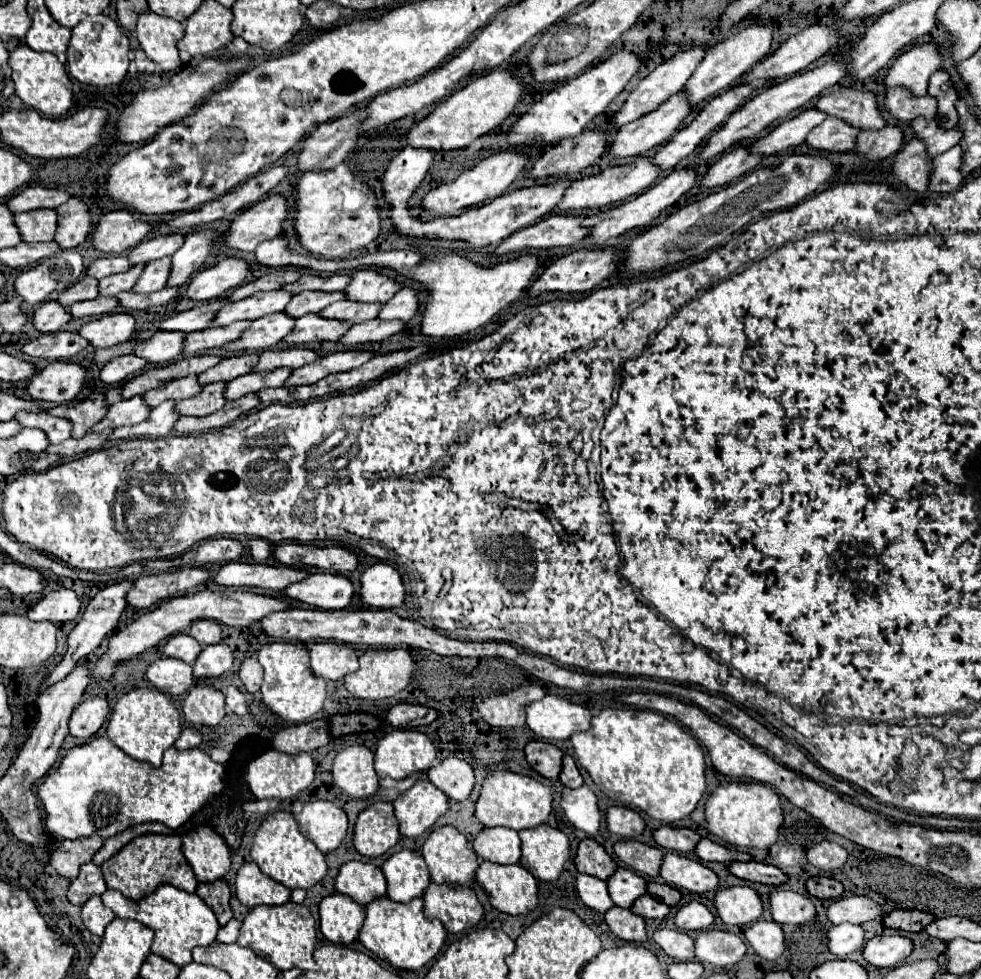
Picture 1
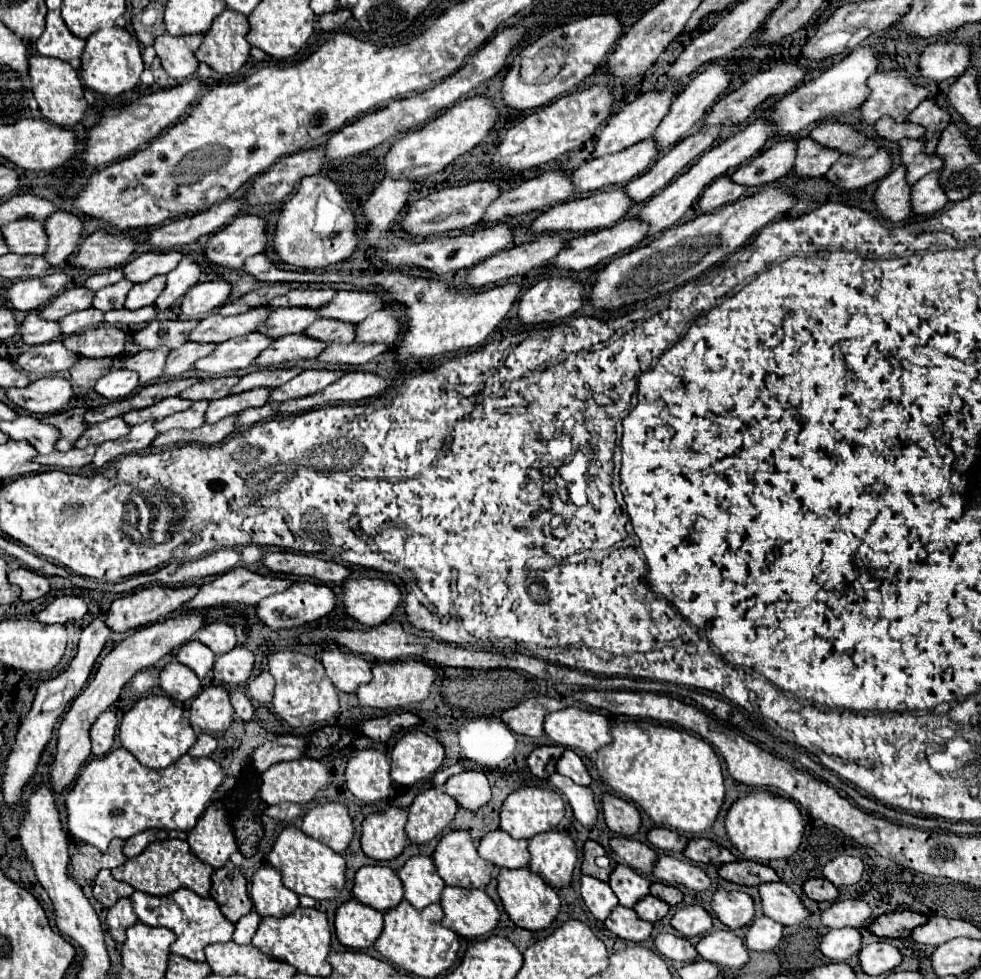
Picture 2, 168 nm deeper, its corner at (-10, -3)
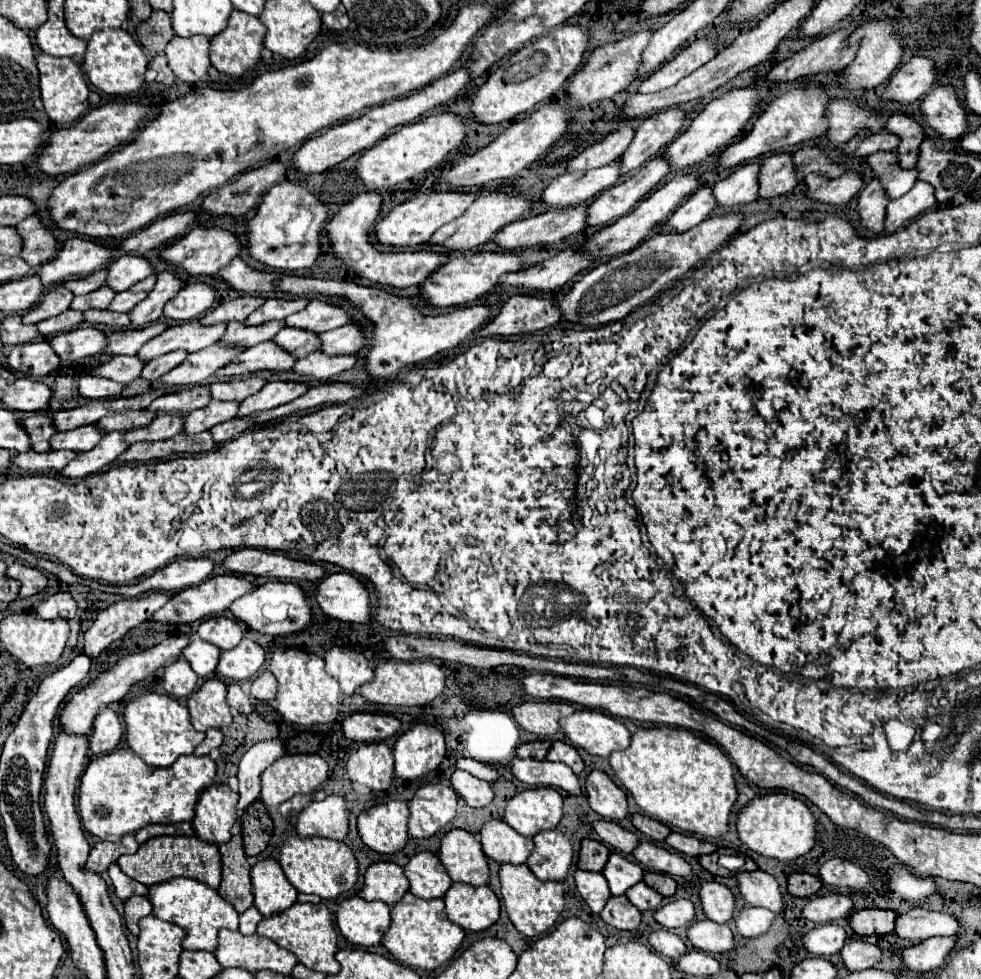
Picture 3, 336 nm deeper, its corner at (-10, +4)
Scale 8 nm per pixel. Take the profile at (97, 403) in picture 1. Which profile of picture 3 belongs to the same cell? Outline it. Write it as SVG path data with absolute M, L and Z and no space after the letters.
M16 411L16 419L24 425L28 435L32 437L34 451L50 451L50 439L52 435L58 433L50 415L32 415L24 411Z

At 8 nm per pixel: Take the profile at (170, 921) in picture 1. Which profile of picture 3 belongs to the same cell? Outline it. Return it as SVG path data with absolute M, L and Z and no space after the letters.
M170 879L158 885L148 887L148 899L152 903L152 915L170 921L186 931L186 937L182 941L184 949L190 951L214 951L216 949L216 937L220 929L238 929L238 913L236 909L226 903L214 889L208 885L194 881L194 879Z

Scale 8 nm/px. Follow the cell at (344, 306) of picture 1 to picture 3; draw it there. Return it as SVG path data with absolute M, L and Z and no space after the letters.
M284 327L278 331L274 341L284 347L286 351L292 351L298 359L306 357L310 351L318 349L320 335L314 335L314 331L302 331L298 327Z

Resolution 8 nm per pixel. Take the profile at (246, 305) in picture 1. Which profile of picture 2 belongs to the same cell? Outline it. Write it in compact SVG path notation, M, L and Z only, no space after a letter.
M262 306L262 310L248 310L246 314L230 318L222 318L220 314L210 314L204 320L200 320L200 324L188 334L188 342L220 344L230 338L250 334L254 326L262 322L262 318L268 318L270 312L272 312L270 308Z

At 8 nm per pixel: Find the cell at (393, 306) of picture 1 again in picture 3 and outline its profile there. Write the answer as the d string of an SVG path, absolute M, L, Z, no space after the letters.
M348 323L334 331L322 333L322 351L328 355L344 355L358 353L366 345L364 329L358 323Z

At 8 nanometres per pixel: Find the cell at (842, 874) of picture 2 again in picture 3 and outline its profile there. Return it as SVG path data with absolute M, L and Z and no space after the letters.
M828 859L820 867L820 879L826 885L862 889L868 883L866 871L848 859Z

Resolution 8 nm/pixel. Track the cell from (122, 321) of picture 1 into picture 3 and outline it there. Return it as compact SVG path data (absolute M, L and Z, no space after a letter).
M78 327L74 331L54 335L50 339L50 345L62 361L76 361L102 353L106 349L106 333L94 327Z

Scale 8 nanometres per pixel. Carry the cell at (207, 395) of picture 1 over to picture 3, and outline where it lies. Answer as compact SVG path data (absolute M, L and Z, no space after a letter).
M158 415L150 425L138 427L134 431L128 431L126 441L136 443L136 441L156 441L156 439L168 439L174 437L176 433L182 431L186 415Z

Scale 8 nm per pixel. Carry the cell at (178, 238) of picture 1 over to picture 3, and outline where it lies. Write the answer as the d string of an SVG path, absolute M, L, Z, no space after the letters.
M118 255L112 265L108 267L108 281L116 293L130 289L134 283L146 279L154 273L152 263L140 255Z

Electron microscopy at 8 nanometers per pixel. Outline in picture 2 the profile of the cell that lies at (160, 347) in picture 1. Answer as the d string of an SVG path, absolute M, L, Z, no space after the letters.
M142 350L134 356L128 356L122 364L124 370L130 370L130 372L136 372L138 374L138 382L140 386L148 386L156 380L160 380L162 376L162 366L166 362L166 350Z

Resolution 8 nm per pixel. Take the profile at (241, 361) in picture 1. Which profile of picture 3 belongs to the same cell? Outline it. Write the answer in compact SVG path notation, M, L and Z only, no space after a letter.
M198 385L198 387L182 387L172 393L166 393L150 403L152 411L194 411L210 403L210 387Z

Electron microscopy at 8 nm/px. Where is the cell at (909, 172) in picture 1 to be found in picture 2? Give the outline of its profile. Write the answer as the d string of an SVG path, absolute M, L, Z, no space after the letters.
M902 166L892 170L874 192L874 206L882 220L886 222L902 222L910 216L910 186L906 186L906 178L902 174Z

